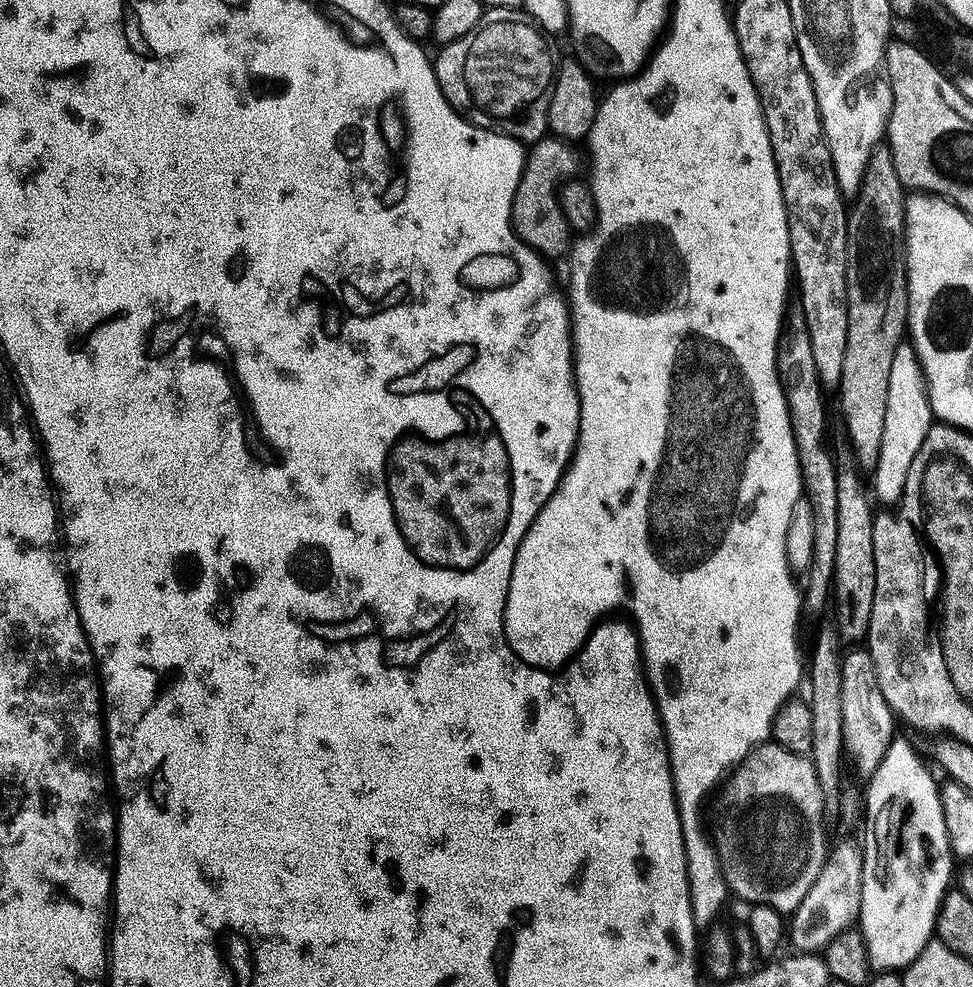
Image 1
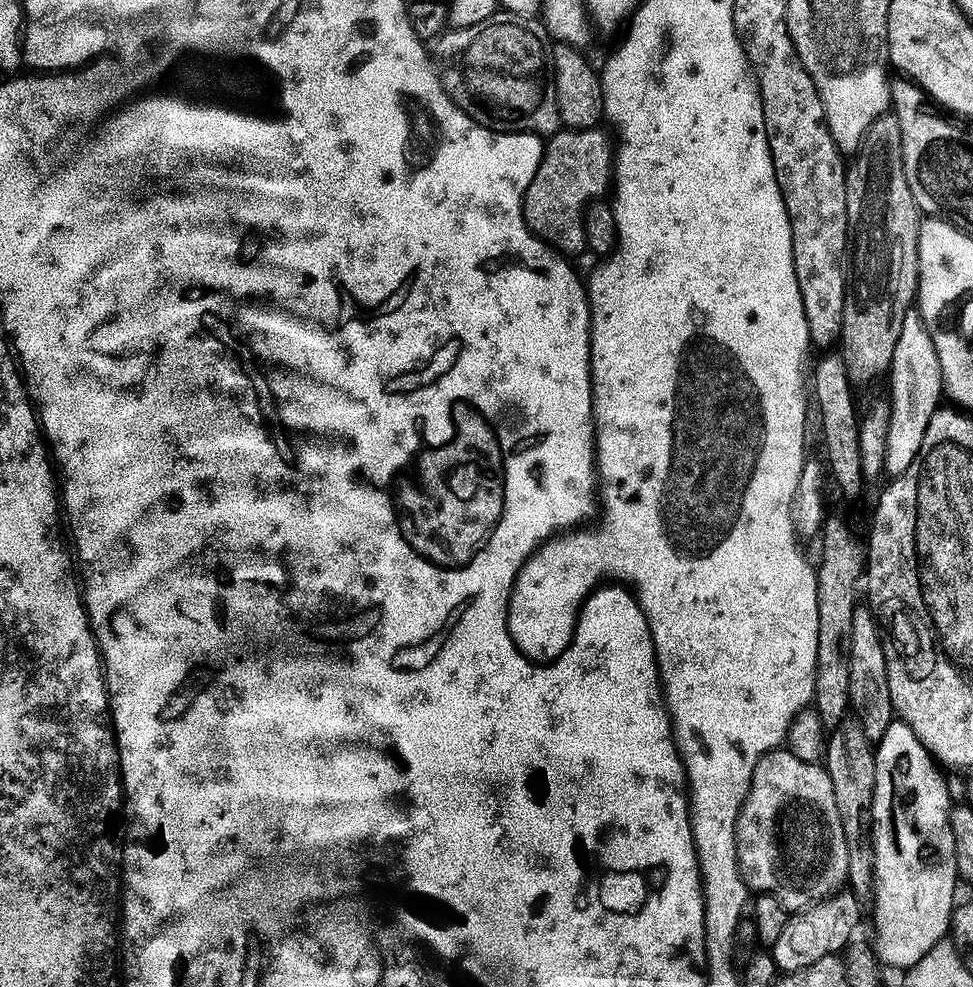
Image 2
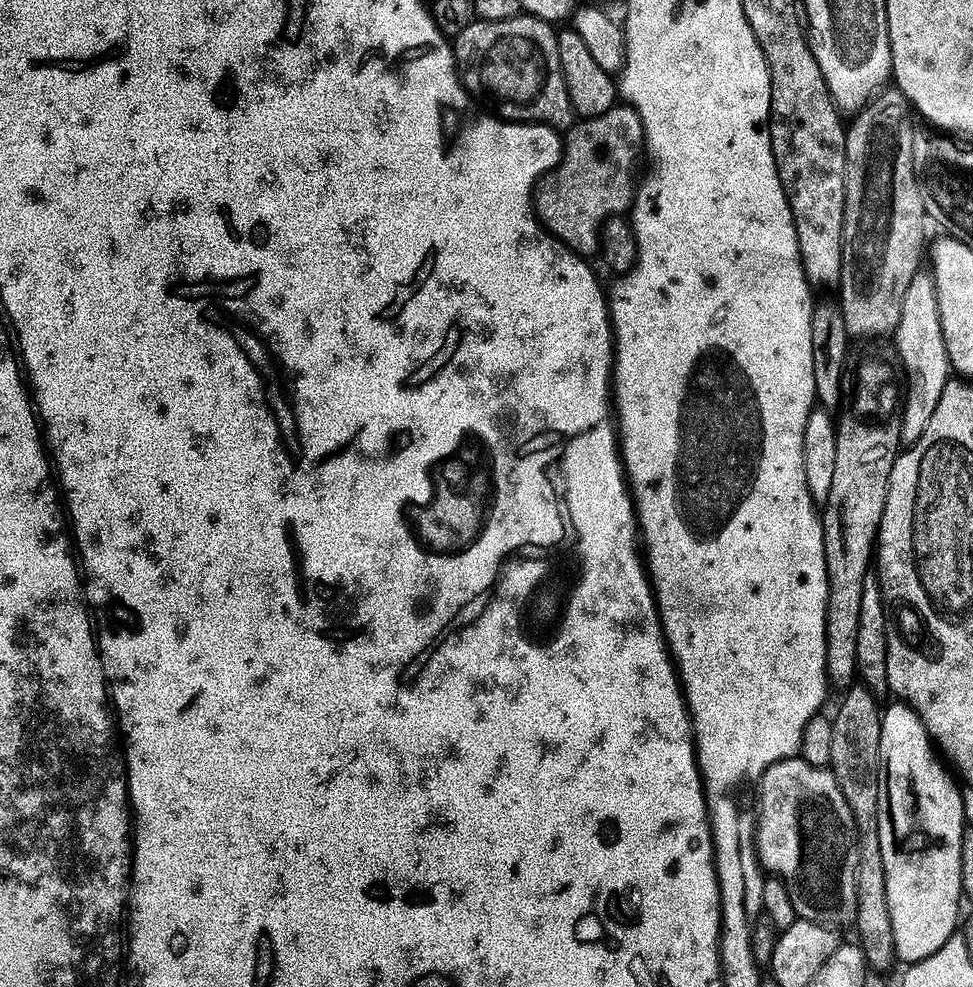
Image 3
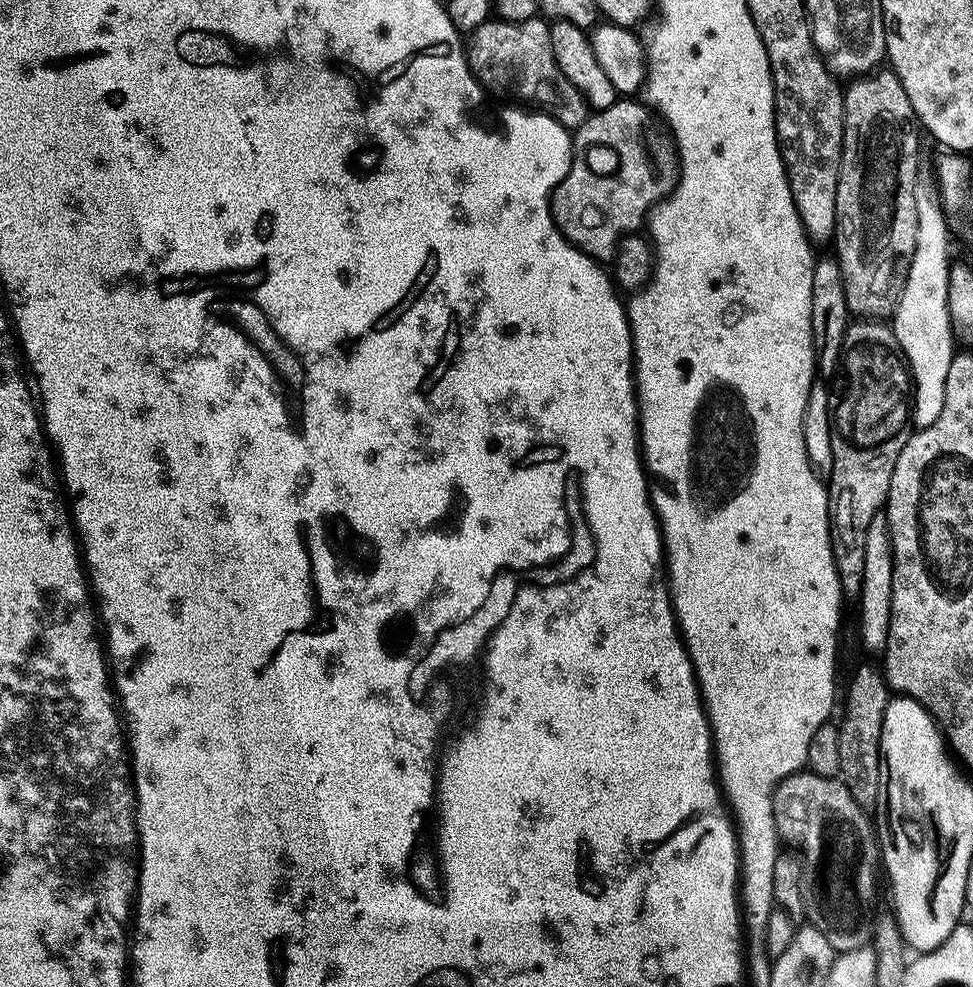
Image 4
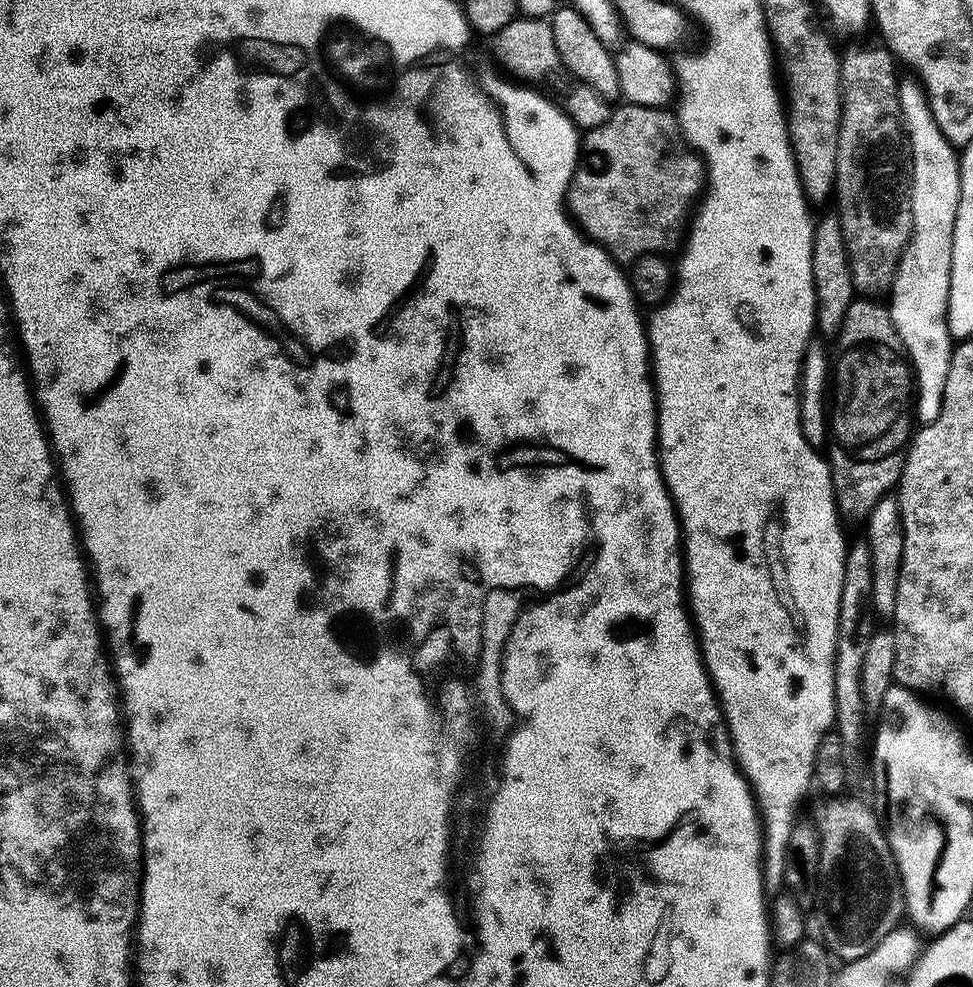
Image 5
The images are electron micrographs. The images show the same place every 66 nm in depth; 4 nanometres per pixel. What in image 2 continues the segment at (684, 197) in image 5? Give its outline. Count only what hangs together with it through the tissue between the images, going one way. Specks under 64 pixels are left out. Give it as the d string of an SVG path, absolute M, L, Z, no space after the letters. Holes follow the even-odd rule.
M587 128L581 132L561 130L547 141L544 161L540 164L536 177L524 195L524 217L530 231L539 236L545 244L561 253L585 251L588 248L588 233L585 231L585 210L610 192L614 180L614 140L600 128Z

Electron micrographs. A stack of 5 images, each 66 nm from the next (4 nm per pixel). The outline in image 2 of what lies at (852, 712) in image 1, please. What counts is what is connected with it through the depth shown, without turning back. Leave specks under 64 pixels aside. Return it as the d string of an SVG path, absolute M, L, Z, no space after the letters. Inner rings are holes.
M857 607L854 614L854 638L850 642L850 698L851 711L860 721L866 734L873 742L878 742L894 723L890 680L886 666L886 650L876 613L871 607Z

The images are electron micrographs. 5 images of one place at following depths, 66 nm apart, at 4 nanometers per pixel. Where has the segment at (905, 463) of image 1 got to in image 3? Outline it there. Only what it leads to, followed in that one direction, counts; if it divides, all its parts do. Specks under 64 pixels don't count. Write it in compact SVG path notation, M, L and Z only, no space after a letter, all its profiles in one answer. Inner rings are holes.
M921 274L910 282L910 291L906 294L906 306L902 306L902 322L894 337L895 351L906 377L906 395L902 400L902 419L900 422L900 438L905 445L917 444L930 426L930 418L934 418L934 410L938 410L938 402L942 402L942 390L946 390L950 377L953 375L952 364L948 361L946 342L942 334L942 322L936 297L936 282L931 275Z

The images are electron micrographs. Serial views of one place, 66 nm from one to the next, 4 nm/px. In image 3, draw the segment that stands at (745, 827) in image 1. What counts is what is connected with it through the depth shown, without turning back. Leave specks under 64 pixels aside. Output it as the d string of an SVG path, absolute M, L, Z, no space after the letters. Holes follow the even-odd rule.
M793 758L791 760L783 760L782 762L778 762L774 766L770 766L770 770L766 770L766 774L761 776L758 781L758 789L760 788L760 816L755 817L754 820L754 843L756 846L756 857L760 860L760 866L764 869L765 873L769 877L779 877L783 880L791 892L792 899L794 899L796 903L796 915L797 917L806 919L810 921L810 923L814 923L816 925L828 925L828 916L832 916L832 908L836 908L836 896L840 896L840 904L848 904L848 908L852 908L852 896L859 896L859 894L854 894L854 881L856 881L857 876L848 876L848 848L857 848L857 844L859 842L859 834L856 832L856 824L854 814L851 812L850 806L847 804L846 798L843 796L842 788L839 786L838 778L835 777L835 774L829 770L828 768L815 768L814 766L810 766L810 762L806 762L805 760L801 760L799 758ZM812 896L812 900L816 904L804 904L810 899Z

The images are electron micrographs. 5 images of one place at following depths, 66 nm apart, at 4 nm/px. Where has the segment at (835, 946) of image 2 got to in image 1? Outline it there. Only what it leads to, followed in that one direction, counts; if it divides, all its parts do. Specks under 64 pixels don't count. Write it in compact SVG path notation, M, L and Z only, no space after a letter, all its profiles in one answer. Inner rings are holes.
M844 844L840 848L836 847L829 855L828 865L819 875L818 882L814 884L812 890L807 895L802 906L793 913L788 926L788 938L797 953L801 955L817 955L827 951L831 943L848 930L853 929L860 919L862 906L862 886L864 885L864 855L863 851L856 845Z

